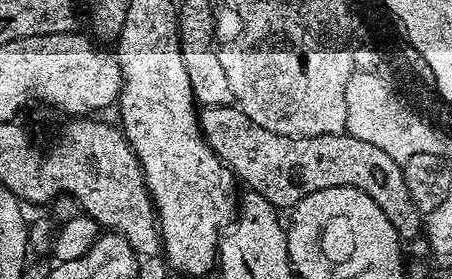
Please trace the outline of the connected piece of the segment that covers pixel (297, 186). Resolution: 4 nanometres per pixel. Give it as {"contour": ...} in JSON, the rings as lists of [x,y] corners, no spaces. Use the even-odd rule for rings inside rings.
{"contour":[[[230,104],[203,108],[199,112],[199,129],[203,131],[205,142],[215,151],[219,161],[230,168],[242,183],[244,180],[250,191],[261,194],[261,198],[265,198],[276,210],[290,210],[317,190],[356,188],[369,194],[369,198],[373,198],[373,202],[381,206],[385,218],[389,218],[389,222],[393,222],[393,226],[398,230],[400,241],[408,242],[407,240],[415,240],[418,236],[420,239],[424,231],[425,216],[415,205],[413,198],[409,198],[409,186],[405,186],[402,163],[389,158],[385,150],[380,150],[369,142],[361,142],[361,138],[353,138],[341,132],[320,136],[273,134],[273,130],[257,126],[257,122],[249,118],[249,114],[245,114],[238,106]]]}

